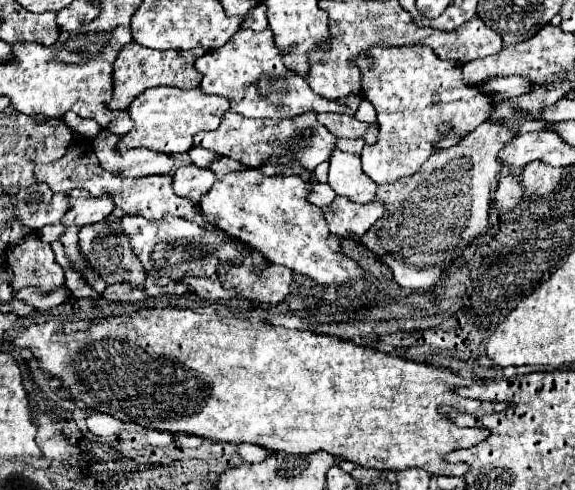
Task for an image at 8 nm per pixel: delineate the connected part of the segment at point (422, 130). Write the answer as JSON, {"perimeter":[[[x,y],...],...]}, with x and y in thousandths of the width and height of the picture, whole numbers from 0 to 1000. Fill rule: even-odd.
{"perimeter":[[[720,92],[720,112],[710,116],[710,145],[685,145],[689,137],[689,100],[678,96],[650,96],[643,104],[643,116],[626,116],[619,133],[630,145],[630,194],[647,206],[657,231],[657,255],[661,255],[661,292],[650,300],[630,304],[630,345],[633,353],[657,378],[664,373],[689,373],[696,365],[717,361],[727,353],[727,345],[737,337],[737,329],[748,320],[748,312],[758,304],[758,296],[779,280],[807,280],[821,263],[828,263],[835,251],[842,251],[856,227],[856,206],[849,194],[824,186],[810,173],[800,178],[779,178],[779,165],[803,165],[803,141],[790,133],[790,124],[769,124],[755,112],[748,116],[751,100],[744,92]],[[765,255],[783,255],[783,267],[765,267]]]}

